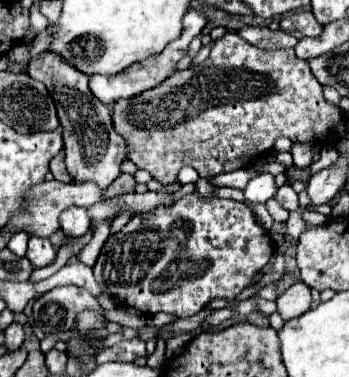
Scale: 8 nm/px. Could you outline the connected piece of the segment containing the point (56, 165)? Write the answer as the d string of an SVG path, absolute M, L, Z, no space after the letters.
M58 153L58 155L50 161L50 171L52 171L54 179L58 179L58 181L62 181L62 183L74 181L74 179L68 175L66 167L64 167L64 153Z

